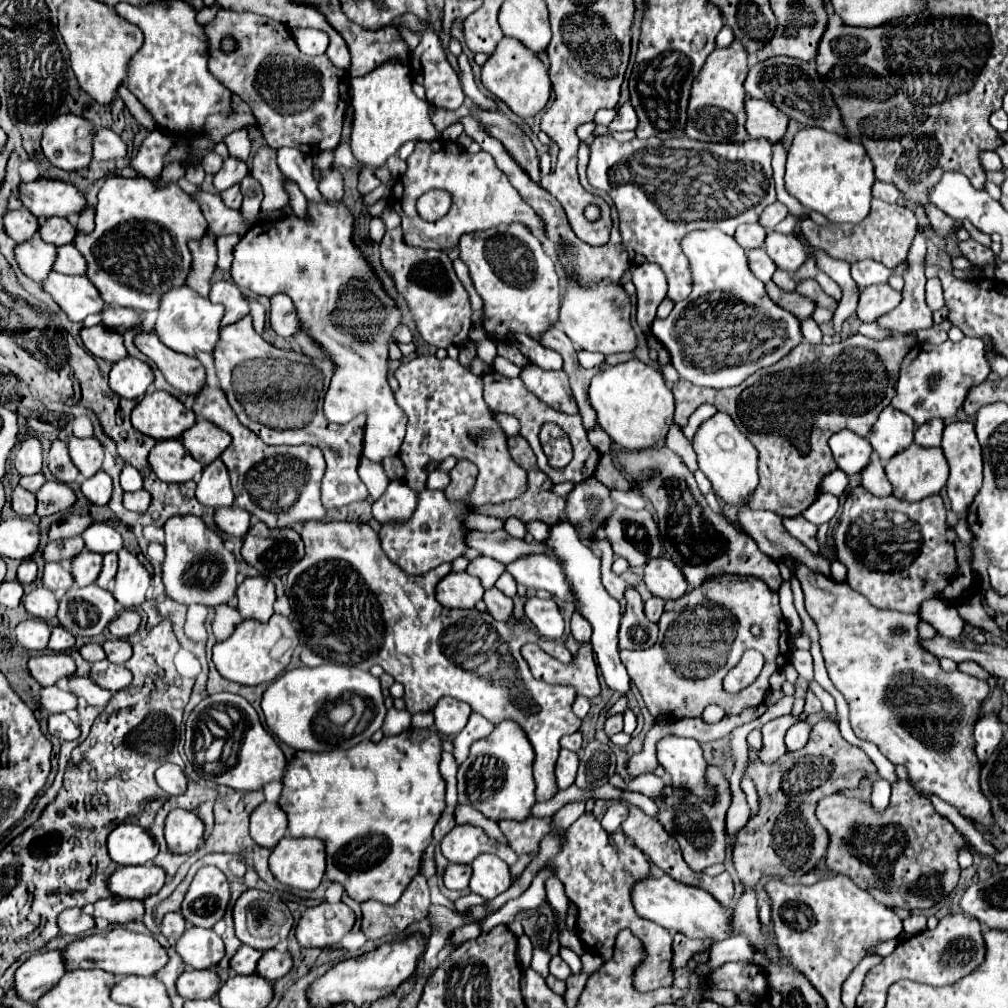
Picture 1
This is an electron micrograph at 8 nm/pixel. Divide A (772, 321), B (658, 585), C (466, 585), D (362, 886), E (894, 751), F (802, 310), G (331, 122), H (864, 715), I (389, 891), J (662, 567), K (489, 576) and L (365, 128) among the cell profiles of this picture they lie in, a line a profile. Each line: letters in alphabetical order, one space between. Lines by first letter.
A
B J
C
D I
E H
F
G
K
L

